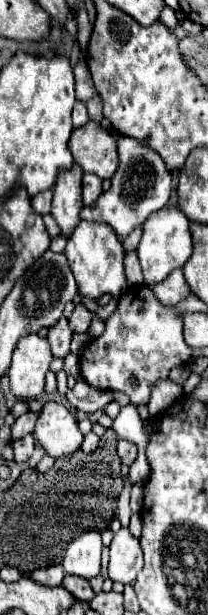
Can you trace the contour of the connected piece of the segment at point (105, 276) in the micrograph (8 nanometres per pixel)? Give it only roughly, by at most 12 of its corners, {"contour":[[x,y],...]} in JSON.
{"contour":[[80,221],[64,255],[88,299],[124,293],[124,249],[104,223]]}

